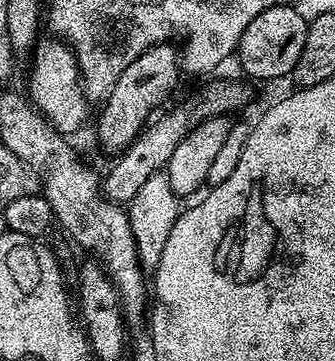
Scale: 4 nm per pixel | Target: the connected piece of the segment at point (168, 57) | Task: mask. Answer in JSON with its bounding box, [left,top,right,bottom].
[97,44,183,155]

